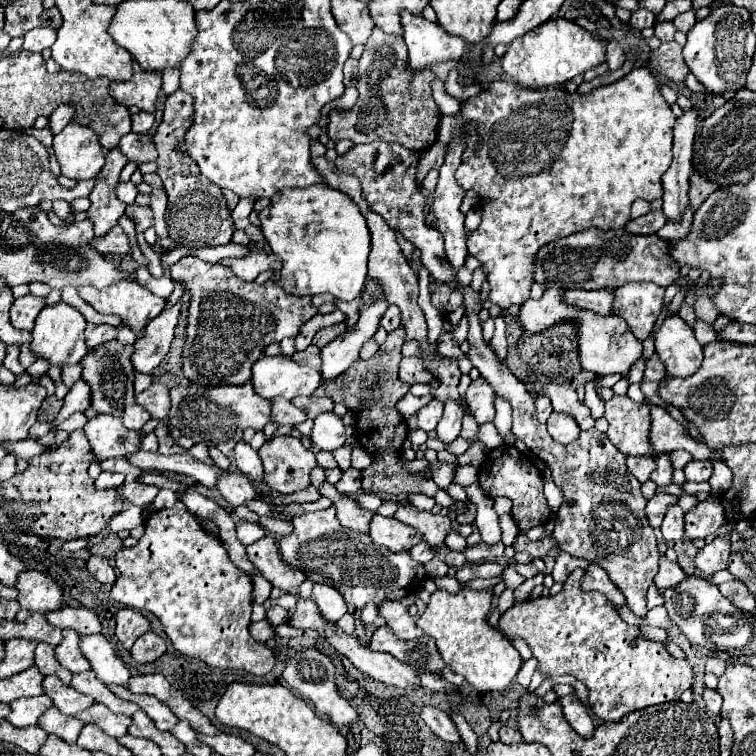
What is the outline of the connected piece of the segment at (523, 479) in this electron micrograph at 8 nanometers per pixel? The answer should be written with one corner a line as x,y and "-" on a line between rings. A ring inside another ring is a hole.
502,445
501,447
495,448
487,453
487,457
481,467
478,468
479,476
478,482
483,489
483,493
487,497
509,497
513,501
513,519
519,527
519,535
513,543
513,549
515,551
525,551
529,553
533,559
539,557
543,559
547,555
549,549
558,547
556,539
551,535
548,538
540,539
538,541
529,541
525,537
525,531
529,531
531,527
537,527
537,525
543,525
549,515
551,515
551,509
547,505
547,499
543,495
543,475
531,460
523,453
520,453
514,446

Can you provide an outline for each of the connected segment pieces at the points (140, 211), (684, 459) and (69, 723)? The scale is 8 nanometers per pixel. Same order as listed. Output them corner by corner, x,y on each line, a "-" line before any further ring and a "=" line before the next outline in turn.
133,203
133,205
127,207
125,215
135,221
135,227
139,231
145,231
145,229
153,227
153,211
151,211
151,207
141,207
141,205
=
673,451
673,453
669,453
669,457
671,457
673,469
683,469
693,459
691,453
687,453
687,451
=
51,707
47,709
47,713
43,713
43,717
39,719
39,727
43,727
47,733
61,737
67,743
75,743
79,737
79,731
83,727
83,723
75,717
63,715
59,709

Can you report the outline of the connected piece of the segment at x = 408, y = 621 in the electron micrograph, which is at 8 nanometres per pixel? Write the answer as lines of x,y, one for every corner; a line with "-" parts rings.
383,601
379,605
379,613
387,619
387,625
399,639
417,639
423,635
423,629
417,627
415,617
411,617
407,607
403,607
399,601

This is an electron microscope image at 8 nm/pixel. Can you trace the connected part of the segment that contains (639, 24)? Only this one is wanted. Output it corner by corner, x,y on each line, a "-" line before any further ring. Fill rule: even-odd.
637,9
633,11
633,17
629,21
629,27
635,31
641,31
645,27
653,27
655,25
655,13
647,11
647,9

